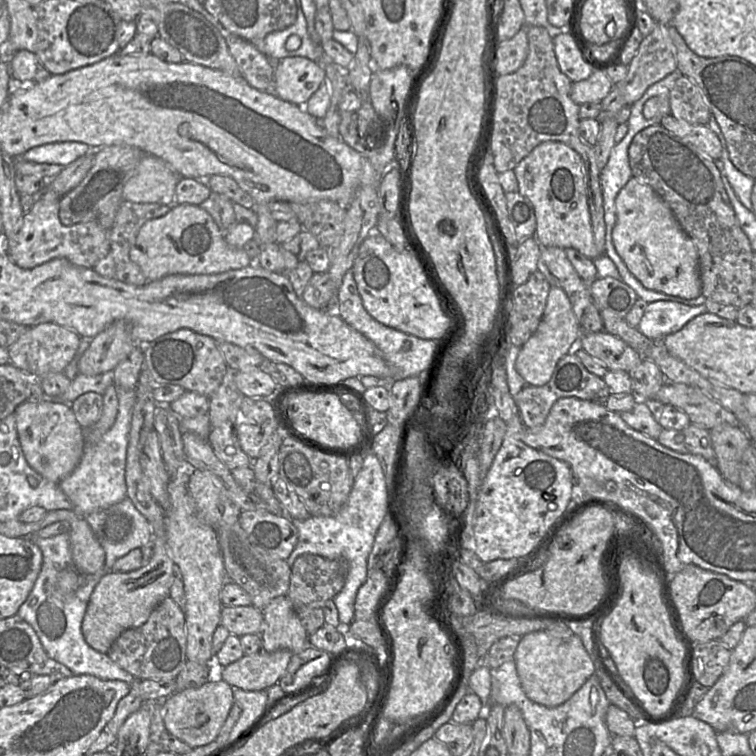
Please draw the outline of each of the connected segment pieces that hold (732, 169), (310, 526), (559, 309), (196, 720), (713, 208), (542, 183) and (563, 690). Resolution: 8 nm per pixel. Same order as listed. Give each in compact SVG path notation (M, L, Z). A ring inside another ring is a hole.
M712 115L708 121L707 126L717 135L721 143L722 150L720 160L723 162L727 179L735 195L745 208L752 211L751 193L755 179L746 176L733 165L729 158L726 140L717 121Z
M373 451L365 453L363 466L354 479L346 504L335 516L313 516L305 520L291 519L298 532L298 542L287 563L292 567L296 558L310 553L328 559L347 559L350 571L343 589L332 599L338 609L341 625L354 621L354 604L359 588L367 578L367 561L372 551L377 531L386 513L392 508L392 498L377 456Z
M551 286L537 330L520 348L515 361L516 371L528 385L545 385L550 380L559 359L578 346L579 338L580 327L572 311L568 296L561 288Z
M214 668L211 681L199 688L176 692L164 700L162 716L167 732L193 749L208 745L217 738L235 703L232 686L219 675L220 672Z
M660 124L646 127L633 137L628 157L632 177L649 185L667 203L693 241L699 259L701 295L737 309L750 304L753 250L736 219L714 160Z
M559 141L537 145L514 168L518 192L533 206L536 218L535 238L542 247L574 248L587 258L599 256L590 220L587 186L581 156Z
M543 630L528 633L521 637L514 661L522 688L528 698L547 707L564 703L595 672L594 661L576 634L561 638Z

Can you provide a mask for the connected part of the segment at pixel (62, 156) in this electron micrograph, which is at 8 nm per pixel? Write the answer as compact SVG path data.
M67 141L37 146L20 156L28 162L57 164L63 168L92 151L85 143Z

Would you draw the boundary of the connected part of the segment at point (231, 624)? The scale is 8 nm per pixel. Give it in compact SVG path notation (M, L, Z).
M253 605L224 607L221 610L220 625L230 634L241 637L246 634L261 634L263 629L263 612Z

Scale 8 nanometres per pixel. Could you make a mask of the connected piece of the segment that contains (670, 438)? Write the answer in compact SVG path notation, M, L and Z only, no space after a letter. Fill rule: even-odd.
M690 423L681 430L662 429L657 441L676 452L700 455L715 465L715 451L710 430Z

